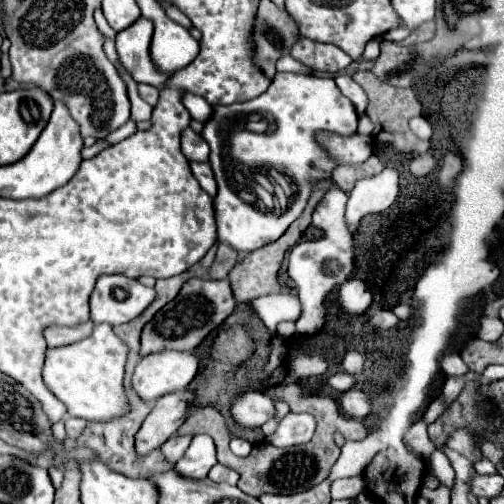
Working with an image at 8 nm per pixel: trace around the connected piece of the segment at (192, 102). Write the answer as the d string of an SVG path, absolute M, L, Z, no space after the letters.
M187 93L187 95L183 95L183 103L189 109L191 117L195 121L199 121L199 123L205 123L205 121L209 121L213 117L213 107L203 97Z

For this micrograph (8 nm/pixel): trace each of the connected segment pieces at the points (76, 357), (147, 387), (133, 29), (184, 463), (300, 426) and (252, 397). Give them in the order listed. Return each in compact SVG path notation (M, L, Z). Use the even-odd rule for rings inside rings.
M99 323L93 327L93 333L87 339L47 349L41 377L49 391L65 403L71 417L81 417L87 421L107 421L127 411L127 397L123 391L125 359L127 349L123 341L117 339L107 323Z
M153 353L151 357L143 357L141 363L135 367L135 373L131 377L131 389L143 399L143 401L155 401L167 393L185 389L191 379L195 377L199 367L199 361L193 353Z
M139 17L133 25L117 33L117 53L123 67L137 83L147 83L157 89L165 85L167 75L159 73L149 57L149 43L153 35L153 21Z
M195 435L185 455L175 463L175 471L185 479L205 479L209 469L217 463L215 445L209 435Z
M287 413L269 441L277 447L309 443L315 431L315 419L309 413Z
M245 391L231 403L231 417L243 429L255 429L267 423L275 407L269 397L255 391Z

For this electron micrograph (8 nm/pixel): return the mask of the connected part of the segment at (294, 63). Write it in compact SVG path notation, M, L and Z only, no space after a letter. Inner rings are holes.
M285 55L277 61L277 71L293 71L293 73L301 73L301 75L309 75L309 67L299 63L297 59L293 59L291 55Z

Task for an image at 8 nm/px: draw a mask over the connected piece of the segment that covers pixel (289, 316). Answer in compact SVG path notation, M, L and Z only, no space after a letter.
M293 295L259 297L259 299L253 299L249 307L259 315L259 319L267 325L269 331L273 331L281 321L297 321L301 313L299 299Z

